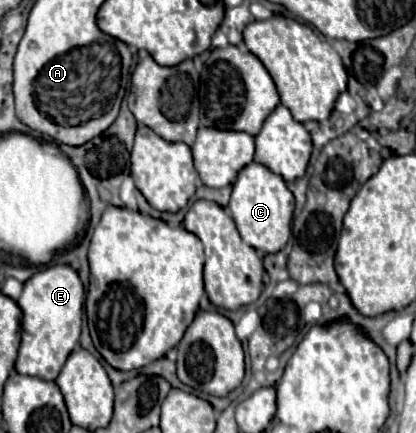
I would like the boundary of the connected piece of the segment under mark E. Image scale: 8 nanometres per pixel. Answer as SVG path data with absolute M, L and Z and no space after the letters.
M68 264L46 266L44 270L36 272L30 280L24 282L18 306L24 312L24 320L16 370L20 374L38 376L42 380L56 380L81 334L84 286L80 282L78 272Z

